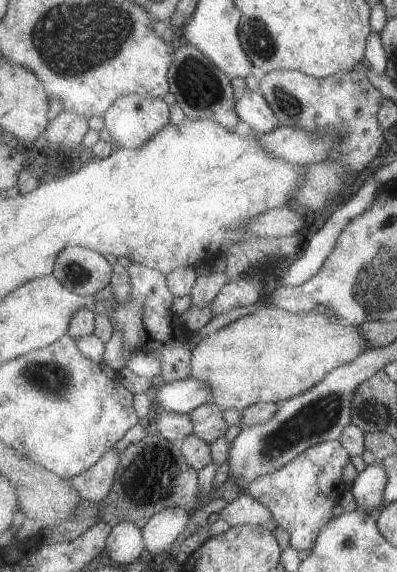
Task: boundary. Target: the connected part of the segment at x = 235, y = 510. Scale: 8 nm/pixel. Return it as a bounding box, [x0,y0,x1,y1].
[221,491,278,531]

